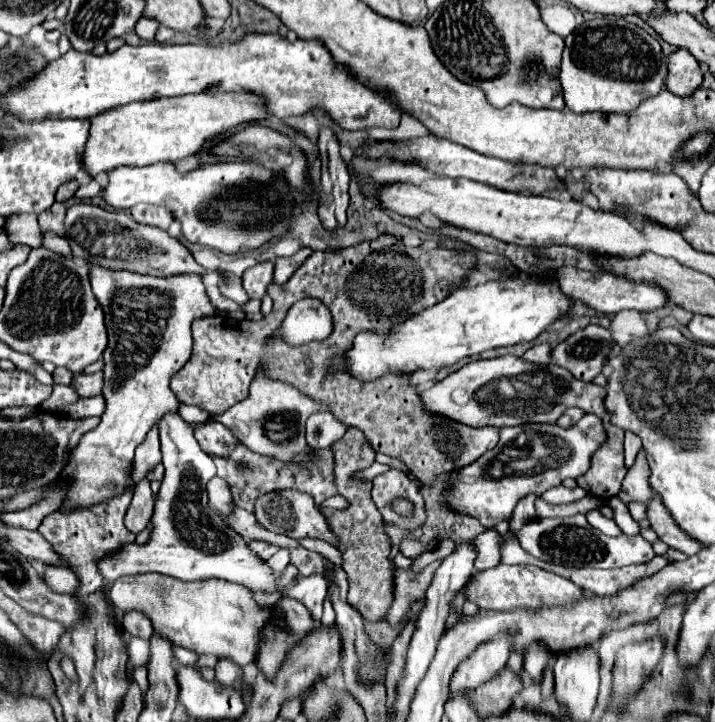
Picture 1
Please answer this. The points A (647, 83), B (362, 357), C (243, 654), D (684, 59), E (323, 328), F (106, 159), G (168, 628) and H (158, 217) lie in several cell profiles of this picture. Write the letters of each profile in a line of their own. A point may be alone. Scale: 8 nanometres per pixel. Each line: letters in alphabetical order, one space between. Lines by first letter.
A
B
C G
D
E
F
H

